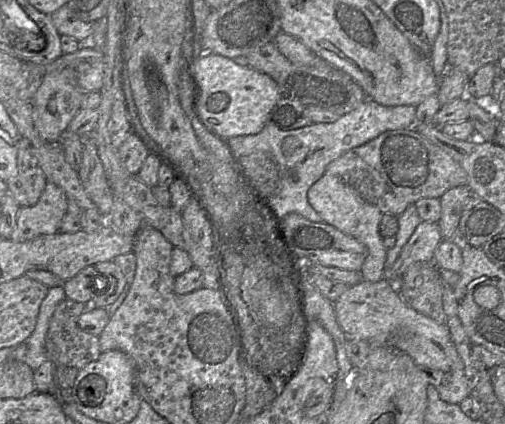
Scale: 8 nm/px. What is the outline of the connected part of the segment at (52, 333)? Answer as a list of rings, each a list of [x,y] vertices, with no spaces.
[[[69,298],[56,307],[45,336],[47,358],[56,366],[81,369],[99,358],[101,350],[98,336],[83,331],[77,323],[85,310],[85,303]]]

